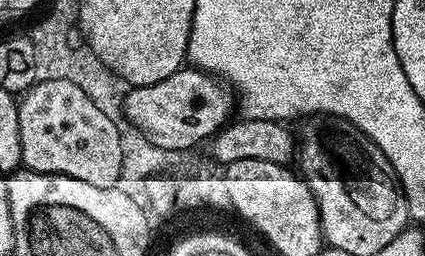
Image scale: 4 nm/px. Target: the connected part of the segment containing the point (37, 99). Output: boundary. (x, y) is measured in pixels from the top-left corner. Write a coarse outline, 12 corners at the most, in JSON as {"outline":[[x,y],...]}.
{"outline":[[37,81],[16,110],[27,172],[113,187],[121,126],[77,84]]}

